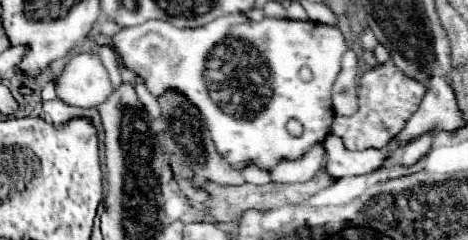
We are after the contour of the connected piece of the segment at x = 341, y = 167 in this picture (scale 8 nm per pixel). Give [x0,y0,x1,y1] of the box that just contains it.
[324,134,390,180]

